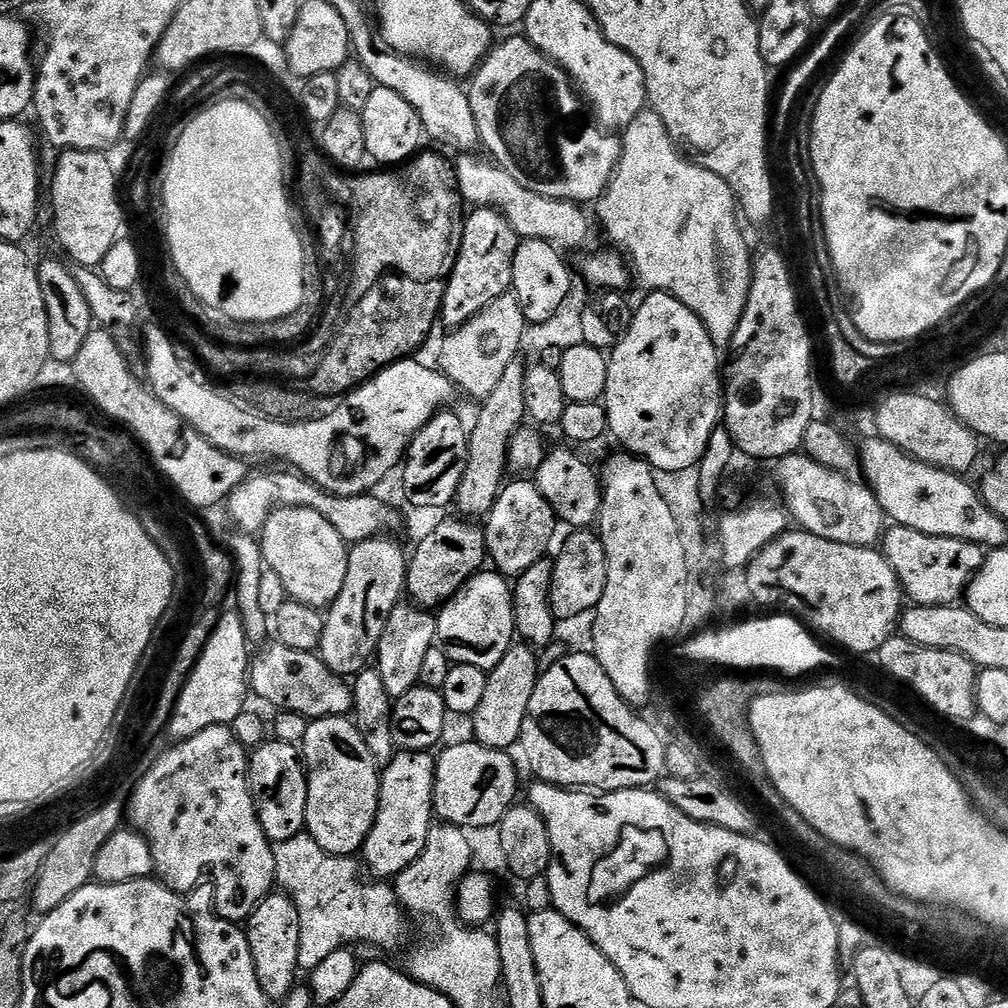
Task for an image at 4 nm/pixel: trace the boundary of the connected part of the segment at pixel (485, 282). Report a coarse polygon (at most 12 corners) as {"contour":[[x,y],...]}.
{"contour":[[495,208],[467,213],[440,320],[461,328],[512,292],[521,237]]}

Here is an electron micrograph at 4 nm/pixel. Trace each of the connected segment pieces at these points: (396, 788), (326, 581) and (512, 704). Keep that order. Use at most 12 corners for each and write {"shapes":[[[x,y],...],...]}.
{"shapes":[[[436,756],[383,765],[362,864],[388,882],[434,823]],[[279,508],[258,533],[289,597],[326,610],[349,545],[309,508]],[[523,642],[488,672],[470,723],[475,743],[508,750],[519,741],[537,653]]]}

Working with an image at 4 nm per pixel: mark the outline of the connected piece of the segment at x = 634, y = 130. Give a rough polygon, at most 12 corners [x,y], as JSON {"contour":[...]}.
{"contour":[[660,115],[623,129],[600,224],[645,289],[732,343],[738,205]]}

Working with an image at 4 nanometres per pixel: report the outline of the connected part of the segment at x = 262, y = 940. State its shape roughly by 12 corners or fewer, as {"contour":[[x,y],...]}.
{"contour":[[273,894],[246,921],[254,970],[269,1001],[297,987],[300,927]]}

